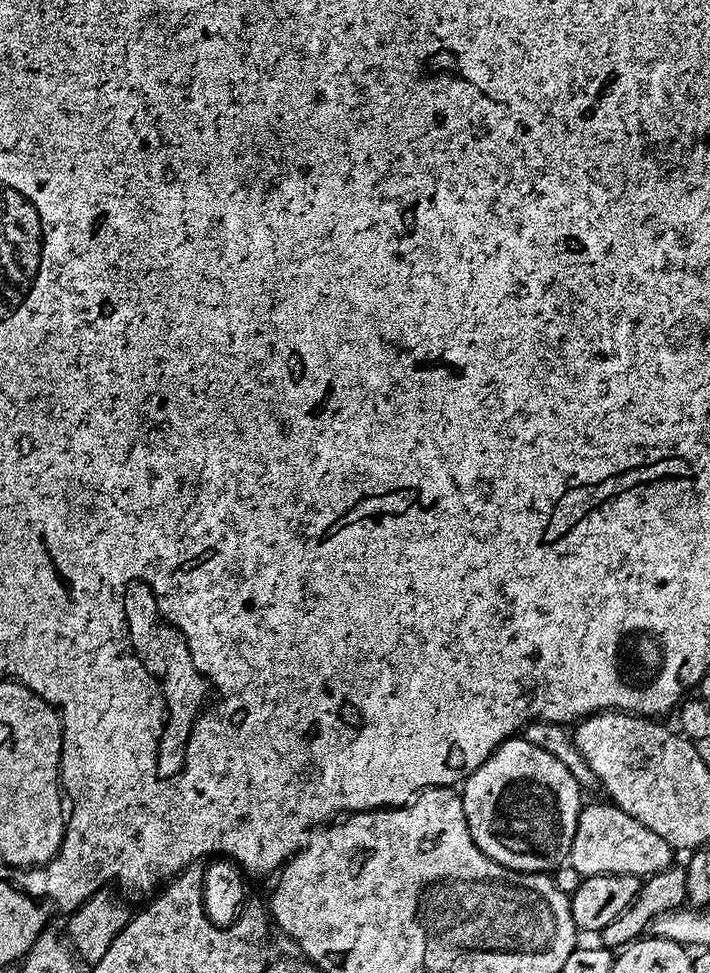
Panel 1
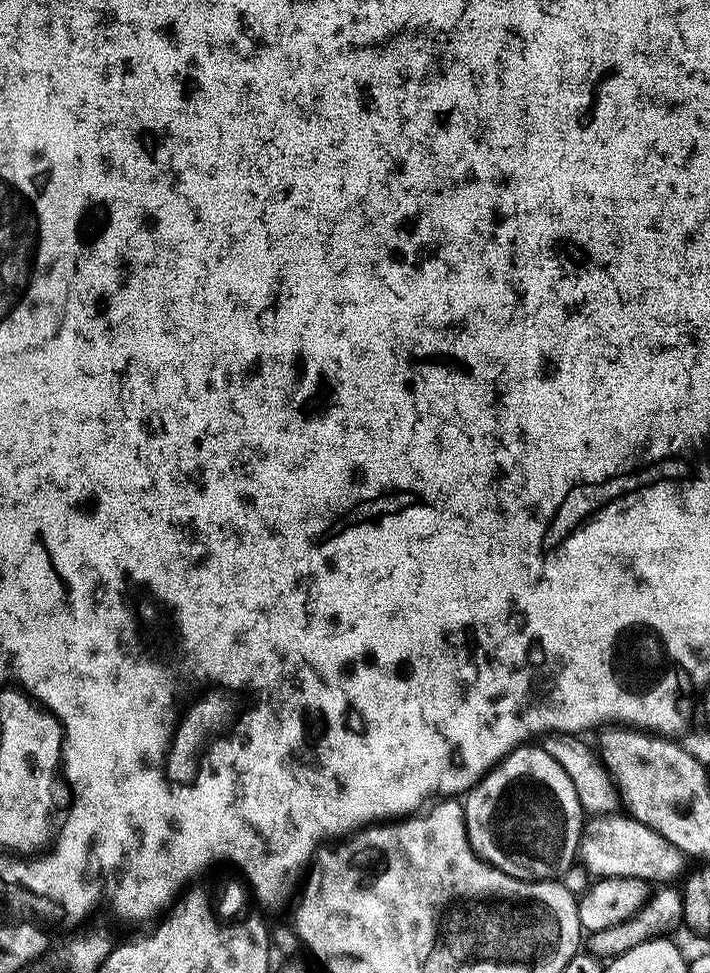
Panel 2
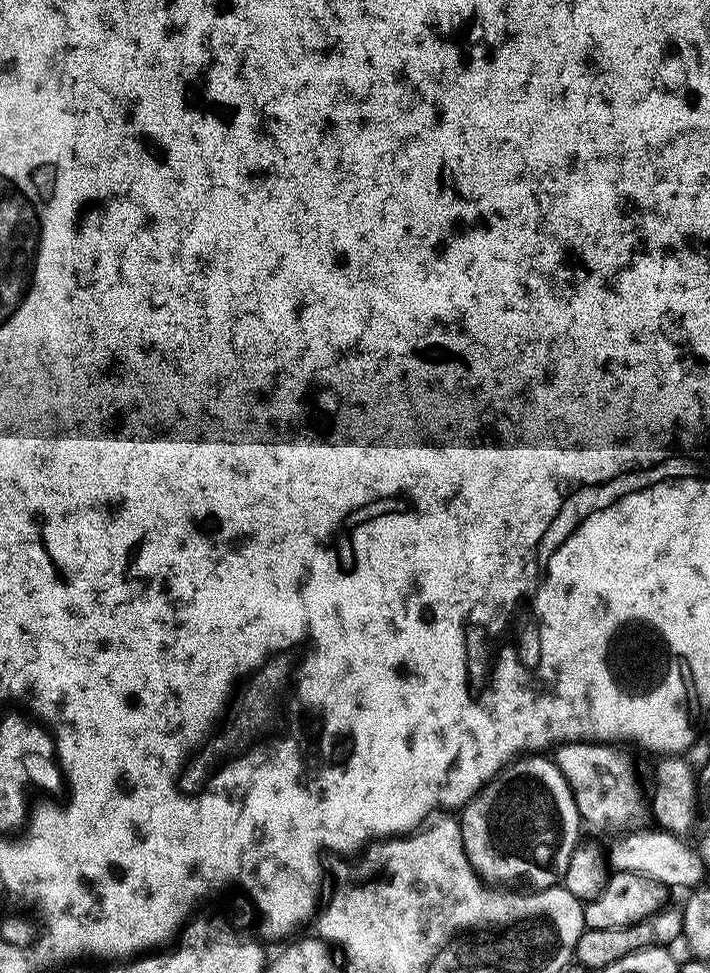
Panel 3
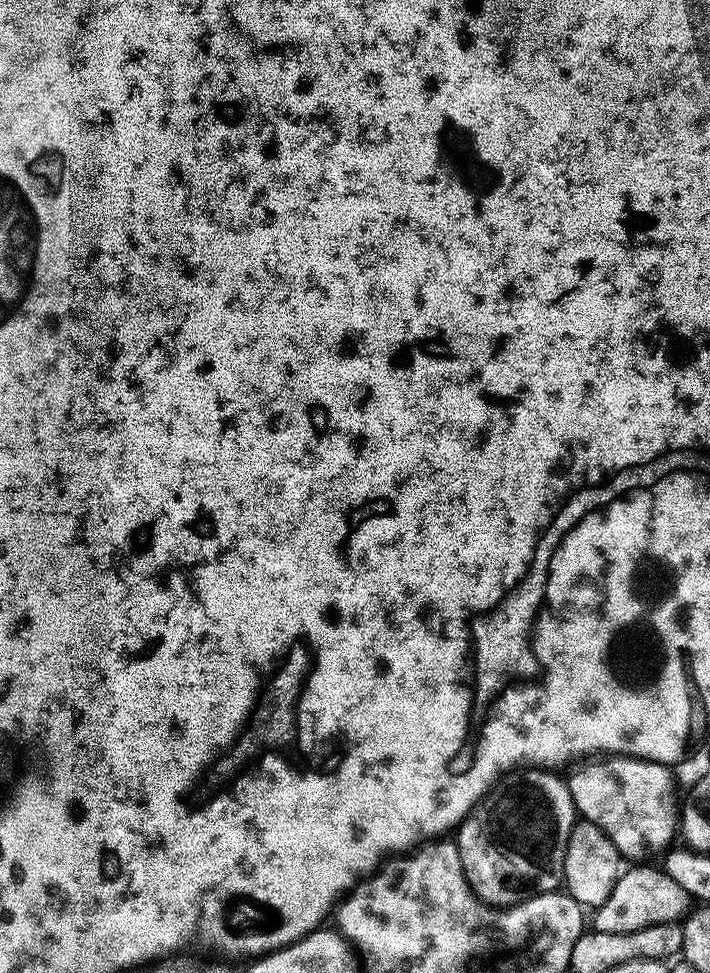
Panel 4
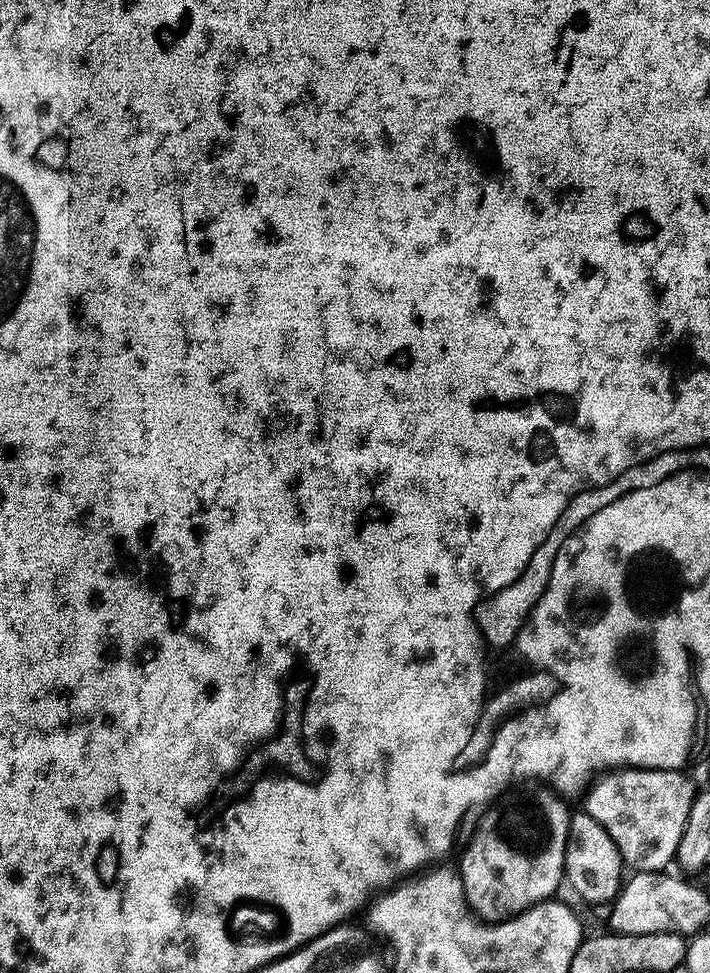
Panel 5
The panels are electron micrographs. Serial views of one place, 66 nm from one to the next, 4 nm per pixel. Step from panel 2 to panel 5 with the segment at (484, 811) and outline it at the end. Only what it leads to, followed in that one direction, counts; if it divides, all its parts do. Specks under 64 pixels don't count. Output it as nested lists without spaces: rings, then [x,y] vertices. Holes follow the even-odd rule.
[[[529,788],[532,789],[521,796],[508,794],[497,799],[483,813],[485,816],[477,822],[476,829],[473,830],[472,837],[460,856],[458,875],[464,887],[464,901],[481,921],[489,924],[511,920],[513,916],[520,915],[527,908],[533,908],[535,904],[543,904],[544,901],[553,899],[557,895],[556,887],[565,879],[564,851],[567,846],[570,810],[564,806],[565,801],[550,788]]]

